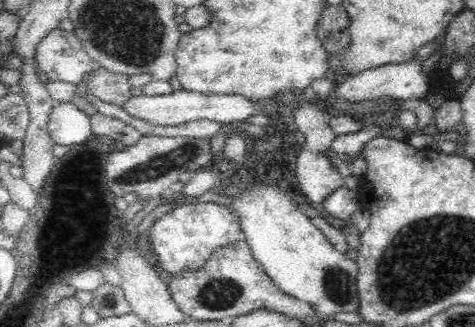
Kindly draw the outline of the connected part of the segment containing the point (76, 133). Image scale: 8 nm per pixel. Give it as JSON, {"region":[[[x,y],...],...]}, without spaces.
{"region":[[[72,101],[54,104],[46,125],[54,145],[80,144],[91,135],[90,119]]]}

